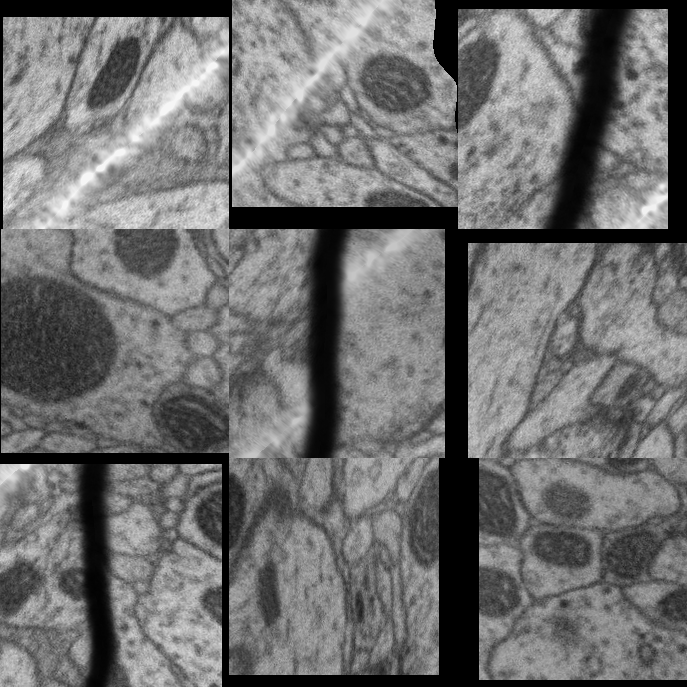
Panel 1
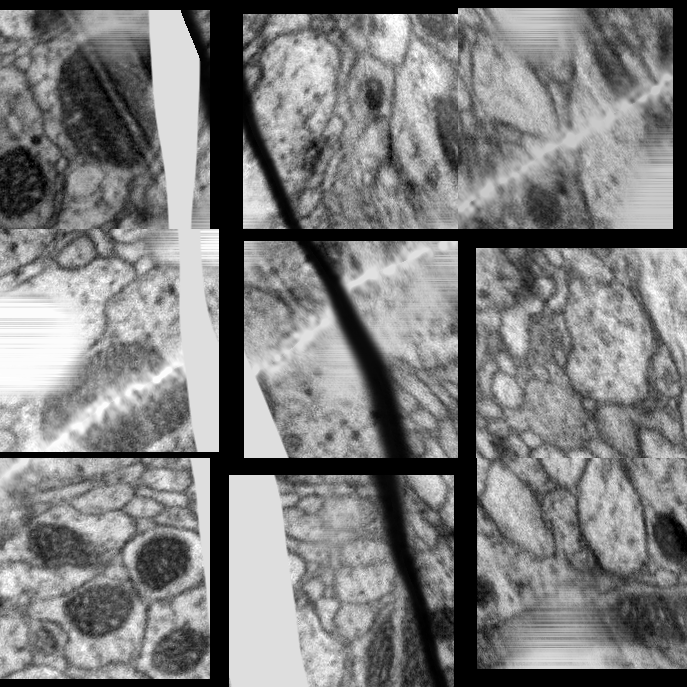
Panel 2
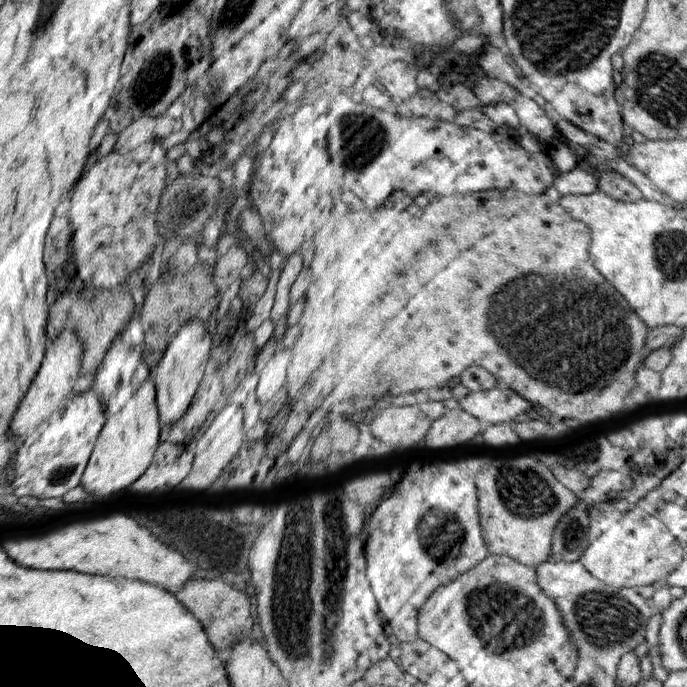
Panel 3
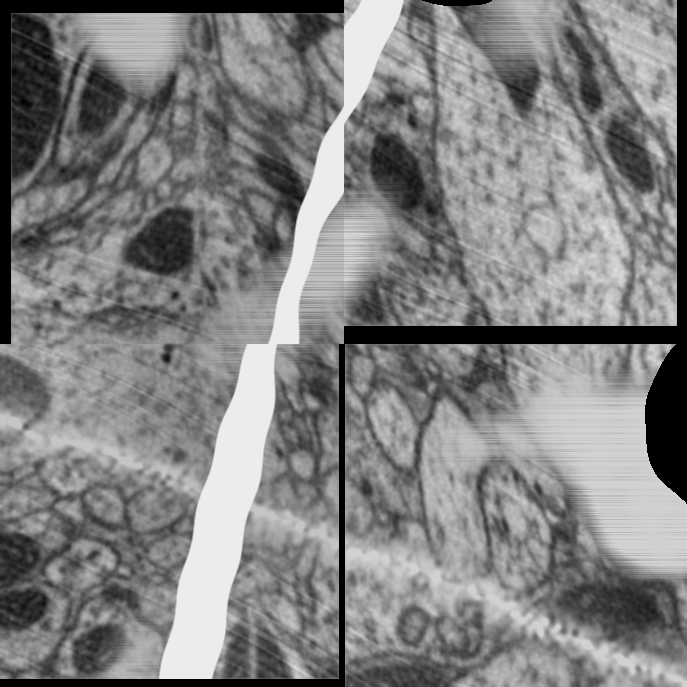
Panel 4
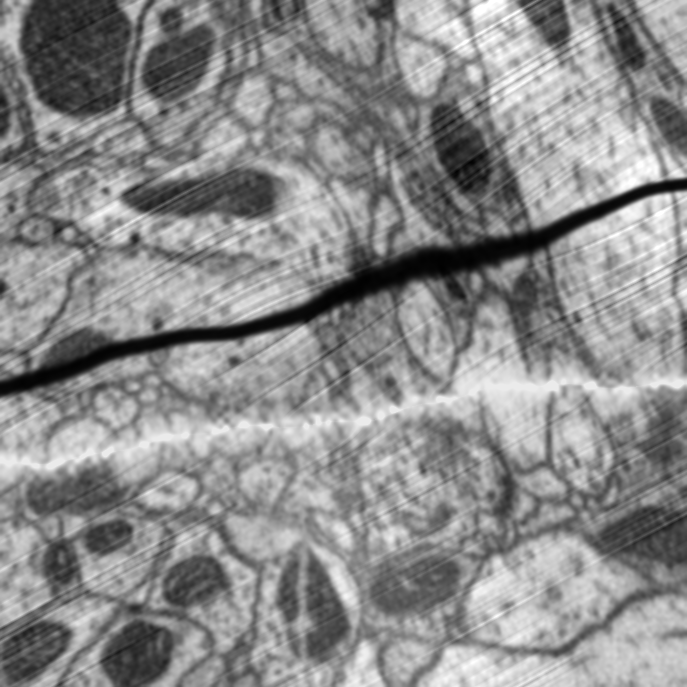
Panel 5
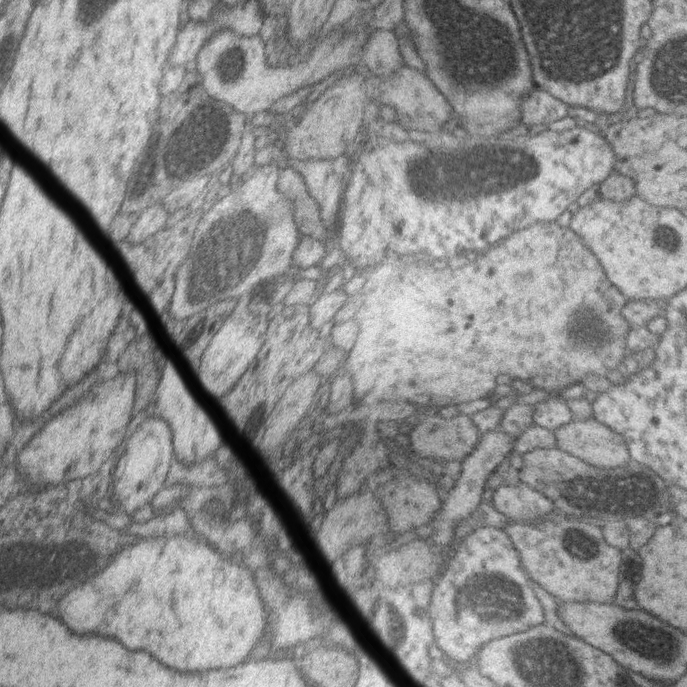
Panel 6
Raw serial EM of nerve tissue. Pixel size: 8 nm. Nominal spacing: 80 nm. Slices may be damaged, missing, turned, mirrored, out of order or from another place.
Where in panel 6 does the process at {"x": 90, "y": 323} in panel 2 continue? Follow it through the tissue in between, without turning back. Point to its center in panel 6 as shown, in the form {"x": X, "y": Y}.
{"x": 648, "y": 251}

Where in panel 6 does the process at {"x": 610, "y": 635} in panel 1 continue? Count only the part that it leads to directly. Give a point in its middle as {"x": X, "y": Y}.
{"x": 557, "y": 678}

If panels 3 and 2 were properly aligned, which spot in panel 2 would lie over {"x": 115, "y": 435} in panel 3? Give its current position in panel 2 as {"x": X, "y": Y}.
{"x": 619, "y": 482}

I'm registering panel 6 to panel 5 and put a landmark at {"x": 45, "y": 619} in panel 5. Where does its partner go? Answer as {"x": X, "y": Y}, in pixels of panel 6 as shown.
{"x": 657, "y": 622}

